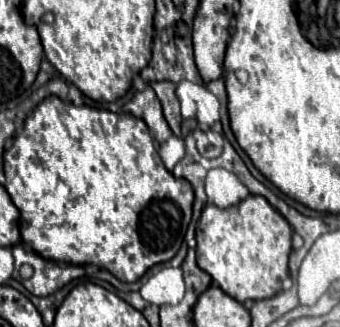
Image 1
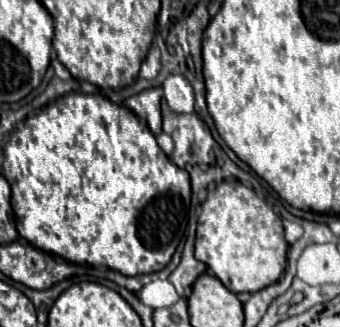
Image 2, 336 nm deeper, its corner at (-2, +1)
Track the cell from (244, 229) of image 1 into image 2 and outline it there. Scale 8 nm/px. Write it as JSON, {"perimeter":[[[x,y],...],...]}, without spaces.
{"perimeter":[[[223,180],[207,192],[197,222],[195,258],[207,264],[231,292],[251,294],[277,282],[287,266],[287,248],[281,218],[251,188]]]}

